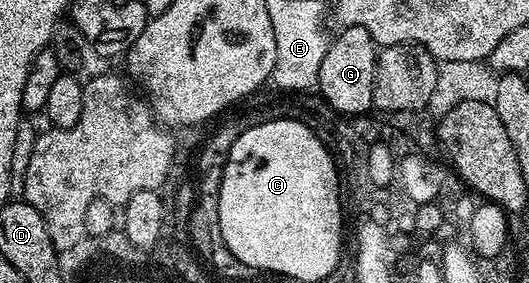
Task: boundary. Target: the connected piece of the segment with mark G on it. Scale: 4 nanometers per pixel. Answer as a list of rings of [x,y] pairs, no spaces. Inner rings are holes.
[[[349,26],[330,41],[321,61],[317,92],[329,107],[346,116],[358,117],[373,105],[373,78],[377,45],[365,26]]]

